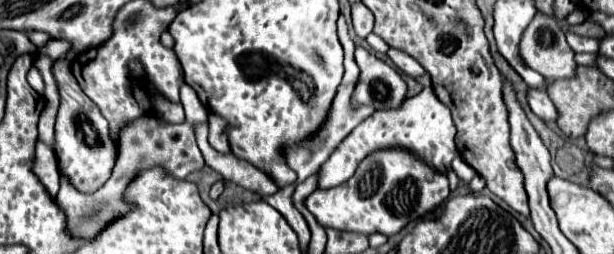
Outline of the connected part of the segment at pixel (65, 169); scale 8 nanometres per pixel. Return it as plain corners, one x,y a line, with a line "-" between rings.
57,60
53,74
59,86
59,94
61,94
61,106
59,106
59,114
55,122
55,140
53,140
57,166
59,166
59,172
65,178
69,178
69,182
79,192
91,194
109,180
115,160
117,160
117,146
109,134
107,120
103,118
95,102
91,102
91,98
87,98
87,94
77,84
69,68
69,62

